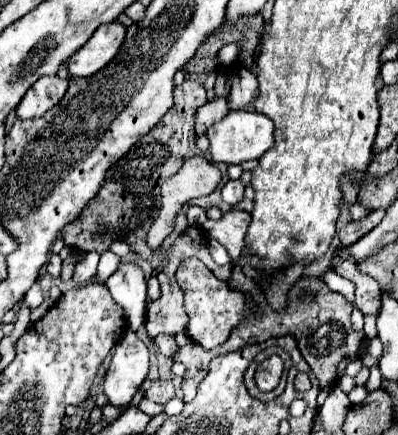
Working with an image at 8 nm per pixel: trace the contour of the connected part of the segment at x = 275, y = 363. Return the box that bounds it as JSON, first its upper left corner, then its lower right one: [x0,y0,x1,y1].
[255,356,283,392]

